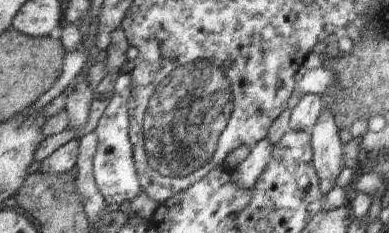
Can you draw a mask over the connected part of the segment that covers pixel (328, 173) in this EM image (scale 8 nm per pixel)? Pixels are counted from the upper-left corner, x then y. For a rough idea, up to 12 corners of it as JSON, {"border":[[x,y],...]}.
{"border":[[323,110],[309,133],[320,192],[336,186],[343,143],[332,112]]}

